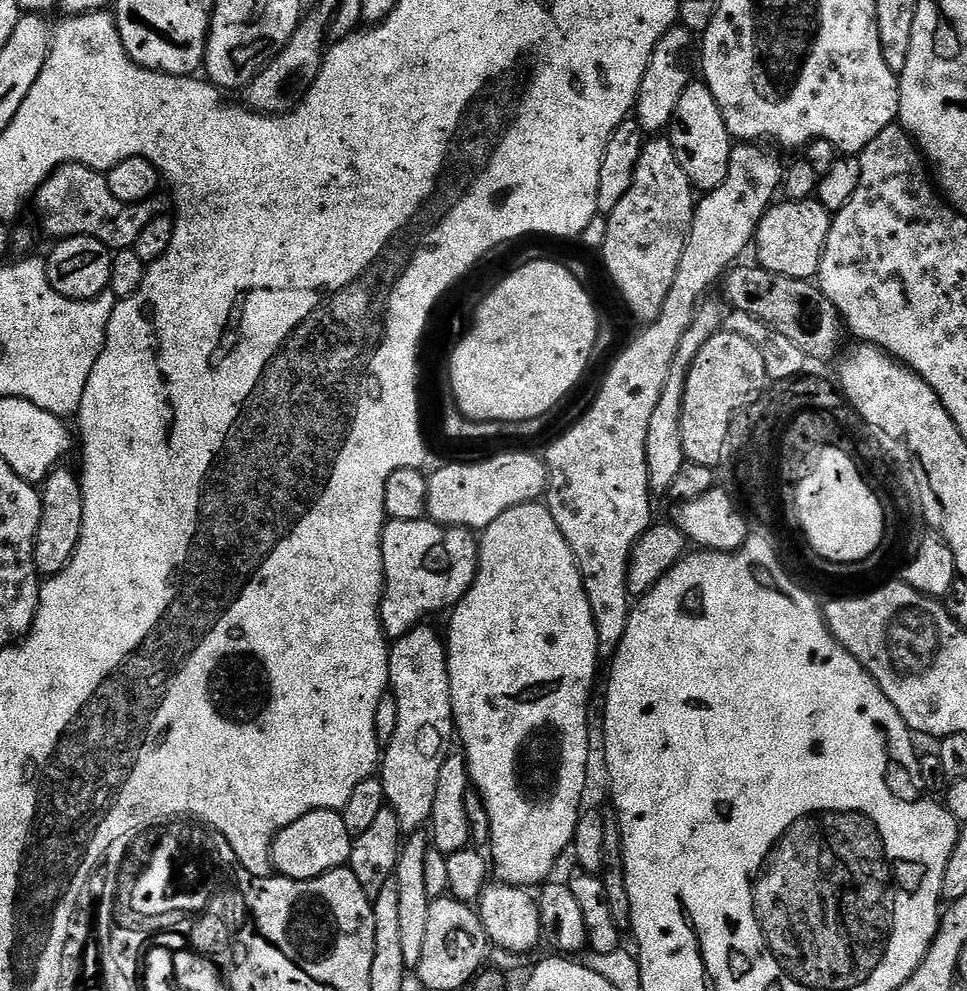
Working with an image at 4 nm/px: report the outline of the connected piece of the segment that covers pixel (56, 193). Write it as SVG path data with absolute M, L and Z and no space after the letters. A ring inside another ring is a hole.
M61 164L34 193L36 216L40 219L45 234L53 236L53 241L66 240L69 236L92 236L96 240L101 240L109 250L131 250L134 242L138 242L138 234L142 234L142 229L149 222L154 222L154 218L165 215L166 208L162 197L163 195L157 194L133 204L118 202L114 194L110 194L107 175L95 172L93 168L88 168L84 164Z

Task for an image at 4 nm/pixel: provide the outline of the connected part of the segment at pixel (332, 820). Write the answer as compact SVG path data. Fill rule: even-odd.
M314 810L298 818L298 822L290 822L290 826L276 835L272 843L273 869L291 880L313 880L347 865L353 839L350 830L346 830L346 822L340 812Z

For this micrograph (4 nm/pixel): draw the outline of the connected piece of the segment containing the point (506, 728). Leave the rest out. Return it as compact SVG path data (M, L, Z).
M533 502L506 510L502 518L494 518L494 522L490 522L490 526L479 533L478 543L480 557L476 577L468 593L451 609L452 621L448 624L448 636L446 632L452 718L459 743L460 740L464 743L462 755L468 761L468 779L471 787L479 792L489 816L491 867L495 875L496 872L500 875L497 877L503 883L513 884L515 888L531 889L532 884L543 885L551 877L548 875L555 870L560 855L571 849L574 830L585 807L584 791L588 788L588 703L592 700L592 687L596 684L596 667L602 663L600 643L580 567L577 566L574 554L566 538L562 538L562 530L558 530L558 522L554 522L547 506Z

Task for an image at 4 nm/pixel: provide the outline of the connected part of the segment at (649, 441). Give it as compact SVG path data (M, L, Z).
M705 299L701 303L700 308L694 314L694 322L690 322L690 330L686 330L682 342L678 342L678 354L674 354L674 362L670 366L670 374L662 390L662 398L658 398L658 406L654 406L654 414L650 418L650 430L646 433L646 470L648 471L648 484L656 494L671 493L674 478L686 462L682 450L682 426L680 425L686 378L694 358L698 358L698 350L702 350L702 346L710 342L715 332L721 331L726 315L725 309L720 309L719 302L712 299Z

